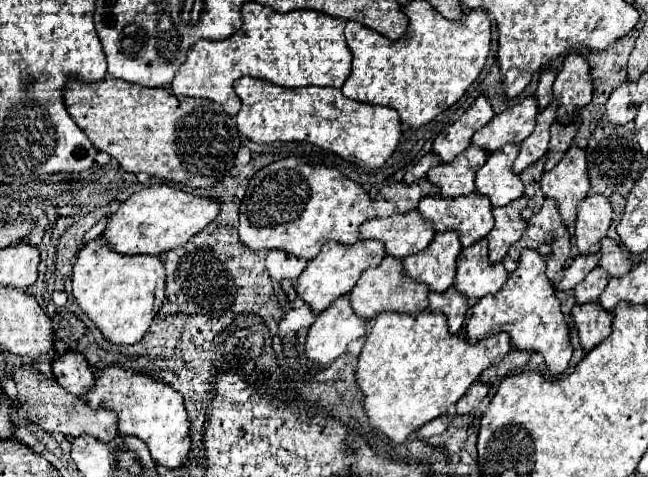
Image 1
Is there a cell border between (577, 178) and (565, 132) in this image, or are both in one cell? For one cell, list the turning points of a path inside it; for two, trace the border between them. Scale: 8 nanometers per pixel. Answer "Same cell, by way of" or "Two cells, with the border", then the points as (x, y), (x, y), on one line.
Two cells, with the border (544, 171), (552, 170), (557, 166), (563, 159), (565, 152), (574, 143)

